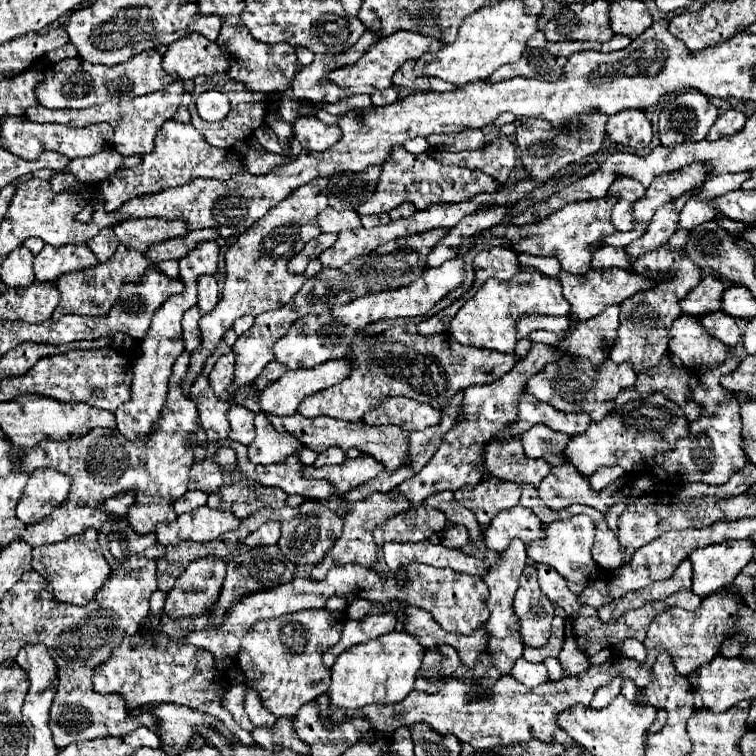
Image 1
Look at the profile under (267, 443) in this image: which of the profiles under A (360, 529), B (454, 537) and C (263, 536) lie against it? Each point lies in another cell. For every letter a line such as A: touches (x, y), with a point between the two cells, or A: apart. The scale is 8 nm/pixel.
A: apart
B: apart
C: apart

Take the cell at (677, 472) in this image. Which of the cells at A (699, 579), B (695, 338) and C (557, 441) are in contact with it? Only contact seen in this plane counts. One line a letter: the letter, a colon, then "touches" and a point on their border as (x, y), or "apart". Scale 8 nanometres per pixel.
A: apart
B: touches (712, 367)
C: apart

